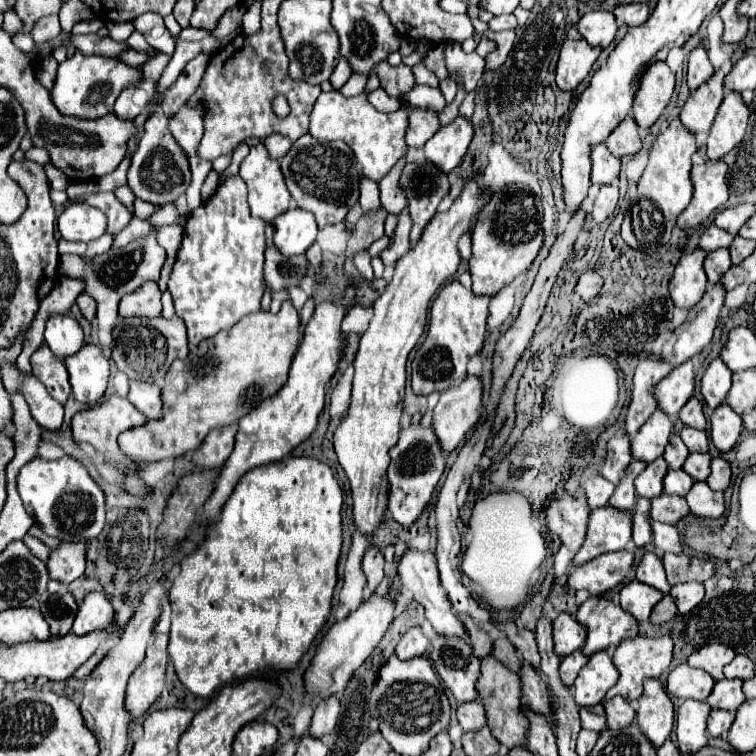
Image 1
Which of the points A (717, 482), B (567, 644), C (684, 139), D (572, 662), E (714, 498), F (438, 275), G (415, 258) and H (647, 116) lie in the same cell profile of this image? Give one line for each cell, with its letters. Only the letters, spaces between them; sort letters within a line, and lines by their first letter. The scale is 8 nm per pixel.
A
B
C
D
E
F G
H

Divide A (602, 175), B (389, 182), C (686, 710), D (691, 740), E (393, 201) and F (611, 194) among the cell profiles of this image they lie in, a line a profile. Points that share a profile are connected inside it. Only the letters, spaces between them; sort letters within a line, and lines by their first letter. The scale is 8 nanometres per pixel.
A
B E
C D
F

